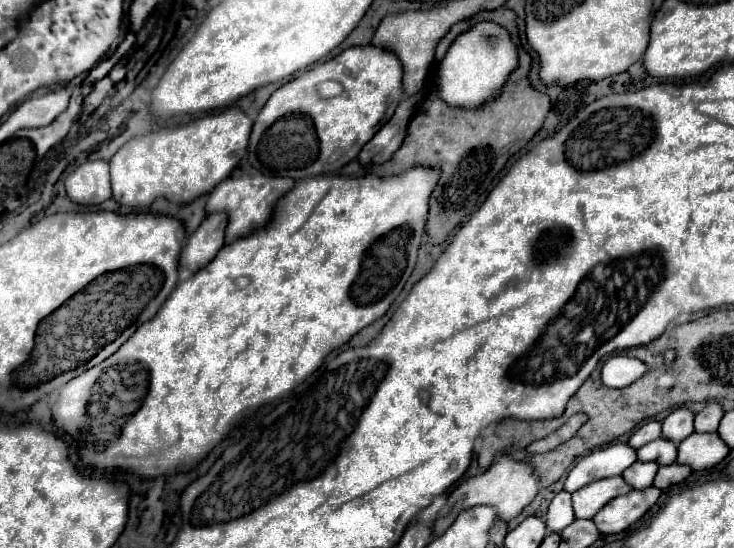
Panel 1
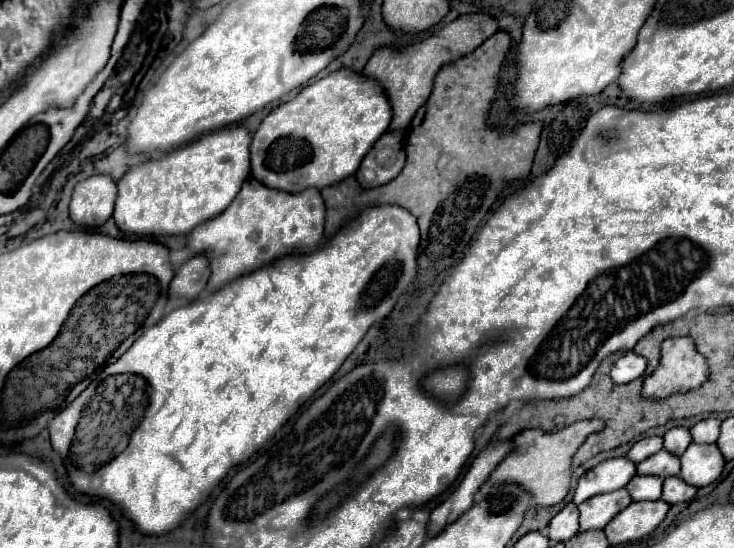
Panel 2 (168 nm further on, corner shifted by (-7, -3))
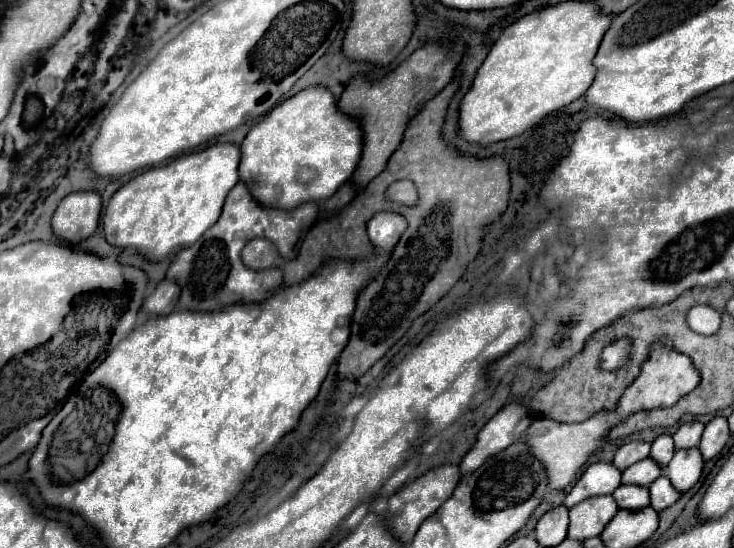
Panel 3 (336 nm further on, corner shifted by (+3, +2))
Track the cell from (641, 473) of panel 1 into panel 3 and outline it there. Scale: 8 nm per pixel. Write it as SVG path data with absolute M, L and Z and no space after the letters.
M620 485L612 497L616 499L620 509L644 509L650 505L648 501L648 487L640 485Z

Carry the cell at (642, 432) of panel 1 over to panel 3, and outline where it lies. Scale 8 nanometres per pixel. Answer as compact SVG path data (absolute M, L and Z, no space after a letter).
M632 441L632 443L626 443L622 445L616 455L614 455L614 465L624 471L628 465L636 463L636 461L642 461L650 455L650 443L644 443L644 441Z

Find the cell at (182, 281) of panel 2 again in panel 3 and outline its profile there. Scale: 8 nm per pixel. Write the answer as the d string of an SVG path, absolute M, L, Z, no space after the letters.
M164 279L156 287L156 291L142 303L142 311L144 313L148 311L148 315L156 315L156 317L168 315L174 311L178 297L180 297L180 287L176 287L176 281Z

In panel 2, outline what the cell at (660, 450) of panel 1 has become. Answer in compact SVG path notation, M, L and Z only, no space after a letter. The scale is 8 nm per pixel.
M660 450L658 454L638 464L638 474L658 474L662 478L668 478L678 476L678 472L680 472L680 458L670 454L668 450Z

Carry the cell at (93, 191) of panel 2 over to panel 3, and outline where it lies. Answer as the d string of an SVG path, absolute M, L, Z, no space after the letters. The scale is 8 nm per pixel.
M76 191L62 199L52 215L52 231L66 243L78 243L92 237L98 229L100 195L96 191Z

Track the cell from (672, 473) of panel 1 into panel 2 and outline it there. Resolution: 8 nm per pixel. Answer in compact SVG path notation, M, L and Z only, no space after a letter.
M680 476L664 478L664 492L662 492L664 502L668 502L668 504L686 502L686 500L692 500L694 494L696 494L696 486L686 484Z

